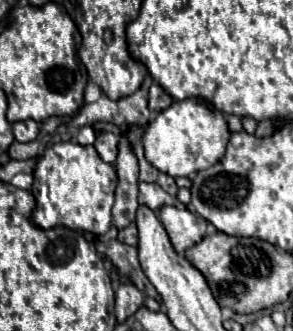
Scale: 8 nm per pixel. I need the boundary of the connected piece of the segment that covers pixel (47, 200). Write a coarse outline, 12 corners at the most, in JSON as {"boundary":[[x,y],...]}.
{"boundary":[[50,146],[32,222],[106,234],[118,176],[94,146]]}

